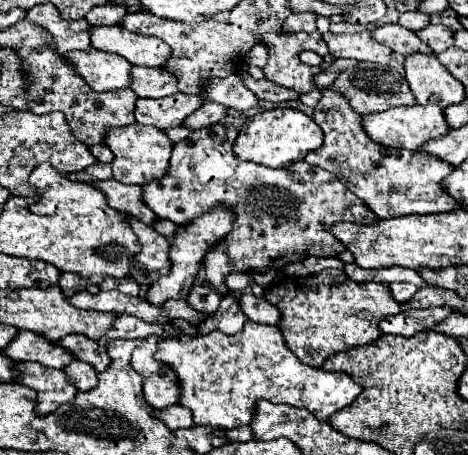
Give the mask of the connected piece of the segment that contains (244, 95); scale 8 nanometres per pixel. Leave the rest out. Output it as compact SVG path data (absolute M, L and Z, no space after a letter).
M238 73L228 75L226 79L222 79L222 83L214 83L214 87L210 87L210 95L206 95L208 101L216 101L222 103L230 109L238 109L238 111L248 111L252 107L258 105L258 97L244 85L244 81L240 79Z

